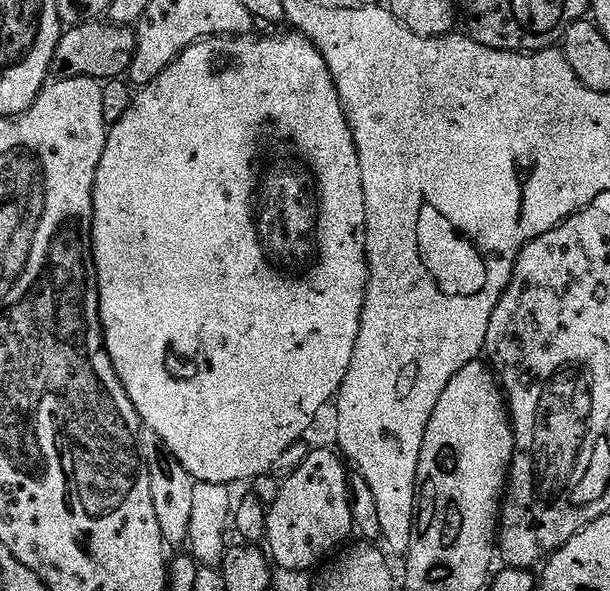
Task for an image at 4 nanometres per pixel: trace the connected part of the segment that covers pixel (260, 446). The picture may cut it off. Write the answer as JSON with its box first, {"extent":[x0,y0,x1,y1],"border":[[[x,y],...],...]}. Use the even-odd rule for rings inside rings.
{"extent":[92,33,368,485],"border":[[[299,33],[292,35],[268,35],[257,43],[251,43],[248,37],[213,37],[201,39],[185,47],[171,65],[149,87],[143,88],[133,98],[130,109],[126,109],[126,117],[122,121],[111,124],[106,149],[102,153],[102,161],[98,161],[96,180],[94,181],[94,213],[92,214],[92,260],[96,266],[96,281],[100,285],[100,324],[104,327],[104,344],[110,353],[110,361],[134,405],[134,409],[140,415],[140,422],[145,427],[154,429],[158,437],[166,445],[178,461],[190,473],[197,483],[222,483],[233,485],[243,479],[253,481],[260,475],[271,472],[272,467],[290,449],[290,445],[301,442],[304,434],[312,427],[312,418],[331,404],[340,391],[342,381],[350,369],[350,361],[354,357],[354,345],[358,341],[358,329],[362,309],[366,301],[366,289],[368,288],[368,254],[366,253],[366,193],[362,189],[362,169],[358,165],[358,149],[354,141],[354,133],[346,121],[346,113],[342,109],[342,101],[338,97],[338,89],[334,85],[334,77],[326,65],[320,50],[314,44]],[[268,158],[276,162],[276,167],[284,171],[277,179],[272,179],[268,172]],[[272,223],[289,223],[288,235],[272,235]]]}

